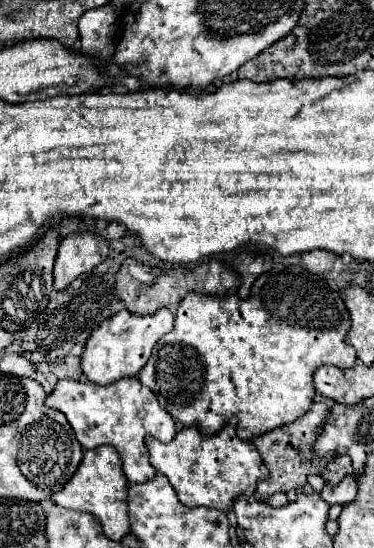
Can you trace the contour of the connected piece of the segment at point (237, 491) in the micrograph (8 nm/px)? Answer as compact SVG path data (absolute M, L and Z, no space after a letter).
M228 422L216 436L202 436L196 428L182 428L168 444L156 438L146 438L146 448L156 472L170 480L180 502L188 508L206 506L230 512L238 496L252 496L258 480L268 478L268 468L264 466L258 450L252 442L236 436L234 422Z

